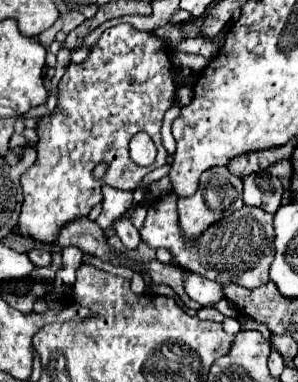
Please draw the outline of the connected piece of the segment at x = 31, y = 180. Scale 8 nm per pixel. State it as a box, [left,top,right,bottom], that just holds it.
[17,23,175,243]

